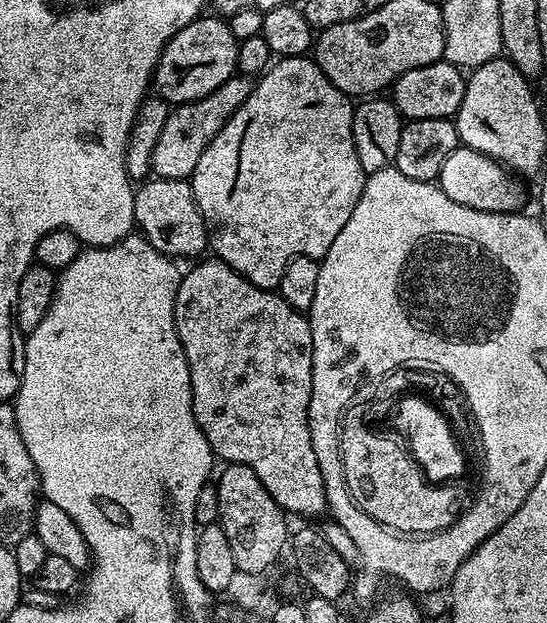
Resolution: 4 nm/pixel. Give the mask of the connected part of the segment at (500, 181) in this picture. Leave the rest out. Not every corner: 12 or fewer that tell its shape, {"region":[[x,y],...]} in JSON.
{"region":[[462,145],[437,186],[457,205],[519,211],[522,178]]}

